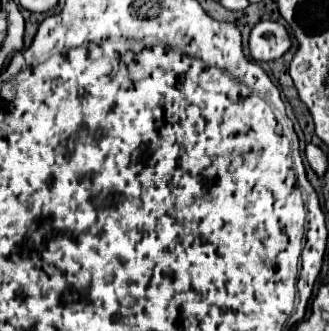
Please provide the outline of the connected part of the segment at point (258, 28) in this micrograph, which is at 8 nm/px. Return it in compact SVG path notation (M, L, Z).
M260 21L250 31L248 49L254 61L272 61L290 49L290 35L278 21Z

